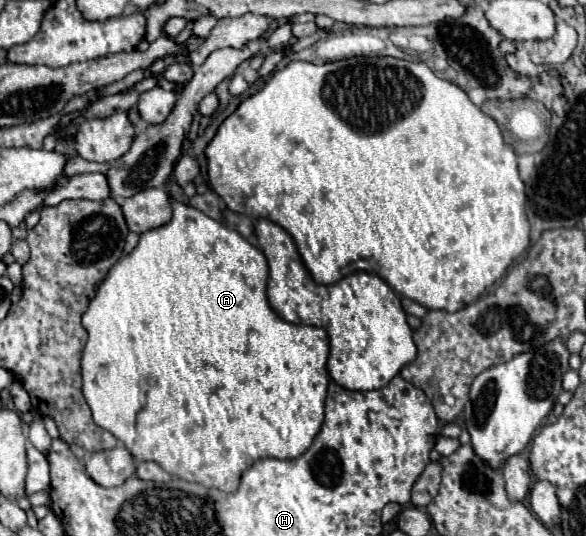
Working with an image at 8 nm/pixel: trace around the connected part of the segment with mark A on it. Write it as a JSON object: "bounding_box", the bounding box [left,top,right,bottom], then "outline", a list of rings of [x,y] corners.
{"bounding_box":[81,201,330,493],"outline":[[[172,201],[172,209],[174,209],[174,217],[172,217],[170,223],[166,223],[166,225],[162,225],[162,227],[156,227],[156,229],[152,229],[152,231],[142,233],[138,245],[134,247],[134,251],[128,253],[126,257],[122,257],[122,259],[108,271],[106,279],[102,281],[102,285],[100,285],[98,291],[96,291],[96,297],[90,301],[86,313],[82,315],[82,323],[84,323],[84,327],[86,327],[86,331],[88,331],[88,341],[86,341],[86,345],[84,345],[81,357],[82,393],[86,403],[88,403],[90,409],[92,409],[94,423],[96,423],[98,427],[110,431],[116,439],[120,439],[120,441],[126,445],[126,449],[134,455],[136,461],[154,461],[154,463],[158,463],[164,471],[168,471],[170,475],[176,475],[176,477],[180,477],[180,479],[184,479],[184,481],[194,481],[194,483],[200,483],[200,485],[204,485],[204,487],[216,487],[216,489],[220,489],[220,491],[224,491],[224,493],[234,493],[234,491],[238,489],[238,485],[240,485],[242,473],[244,473],[246,469],[250,469],[250,465],[252,465],[256,459],[264,459],[264,457],[294,459],[294,457],[300,457],[300,455],[312,445],[312,441],[314,441],[314,437],[316,437],[316,433],[320,431],[322,421],[324,421],[325,399],[330,382],[326,368],[329,356],[328,335],[326,335],[326,331],[324,331],[322,327],[286,323],[284,319],[280,319],[280,317],[270,309],[268,299],[266,299],[266,279],[268,279],[268,263],[266,263],[266,257],[264,257],[264,253],[262,253],[260,249],[252,247],[238,231],[224,227],[222,223],[210,219],[208,215],[204,215],[202,211],[198,211],[198,209],[190,207],[190,205],[182,205],[182,203],[178,203],[178,201]]]}

